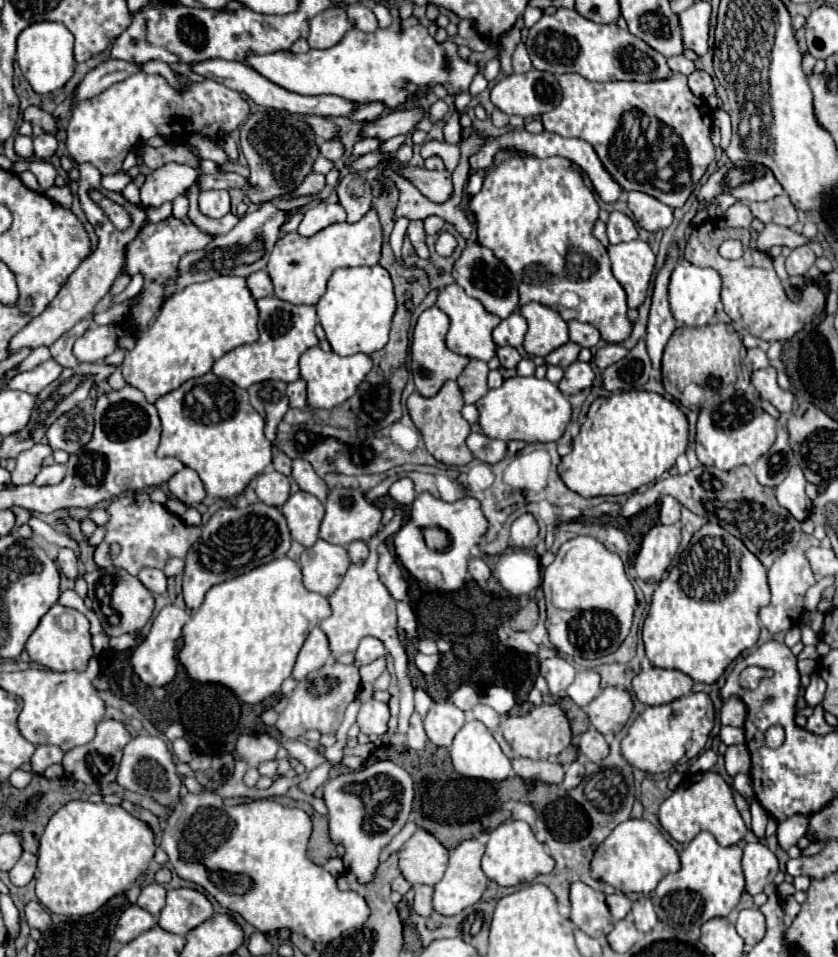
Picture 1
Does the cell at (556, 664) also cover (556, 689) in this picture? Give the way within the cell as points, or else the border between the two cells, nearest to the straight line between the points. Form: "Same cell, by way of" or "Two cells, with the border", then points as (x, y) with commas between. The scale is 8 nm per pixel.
Same cell, by way of (555, 677)

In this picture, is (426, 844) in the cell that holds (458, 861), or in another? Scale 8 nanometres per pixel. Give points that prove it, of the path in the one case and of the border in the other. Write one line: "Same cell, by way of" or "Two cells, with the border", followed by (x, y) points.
Two cells, with the border (448, 852), (448, 861)

